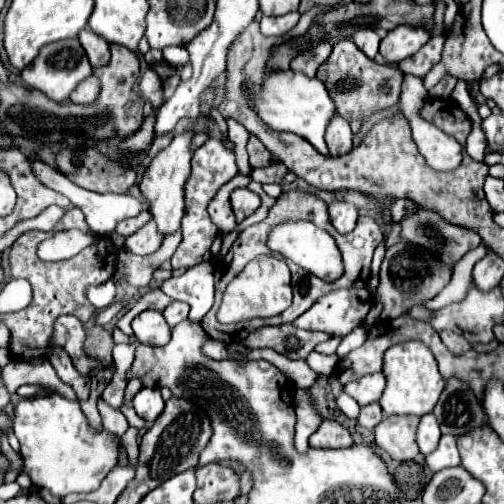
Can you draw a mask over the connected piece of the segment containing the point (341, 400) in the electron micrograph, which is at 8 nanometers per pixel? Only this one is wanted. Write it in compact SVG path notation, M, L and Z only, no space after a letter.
M342 393L342 395L336 399L336 405L338 405L338 409L340 409L346 417L350 417L350 419L356 419L356 417L358 417L360 405L358 405L350 395Z

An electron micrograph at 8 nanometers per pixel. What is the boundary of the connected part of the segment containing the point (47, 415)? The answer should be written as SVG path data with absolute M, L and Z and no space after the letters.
M58 393L21 399L14 409L12 423L20 441L24 471L34 481L34 487L50 489L52 495L90 493L98 489L102 477L116 465L120 441L108 431L94 433L78 401L66 401Z

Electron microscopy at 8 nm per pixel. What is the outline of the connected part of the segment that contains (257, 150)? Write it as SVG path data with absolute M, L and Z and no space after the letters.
M254 135L250 137L246 149L248 149L248 155L250 155L250 165L252 165L252 167L266 167L266 165L270 165L270 163L276 161L276 159L268 153L268 149L264 149L262 141L258 141Z

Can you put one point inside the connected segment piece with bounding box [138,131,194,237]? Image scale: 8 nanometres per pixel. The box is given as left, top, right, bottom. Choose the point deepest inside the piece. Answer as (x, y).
(161, 185)

